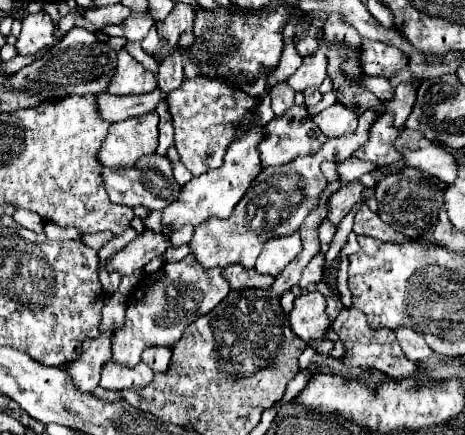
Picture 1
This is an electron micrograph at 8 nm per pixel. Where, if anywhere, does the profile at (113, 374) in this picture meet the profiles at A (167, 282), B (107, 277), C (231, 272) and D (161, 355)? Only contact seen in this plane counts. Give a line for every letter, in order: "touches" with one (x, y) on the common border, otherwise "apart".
A: touches (124, 363)
B: apart
C: apart
D: touches (148, 366)

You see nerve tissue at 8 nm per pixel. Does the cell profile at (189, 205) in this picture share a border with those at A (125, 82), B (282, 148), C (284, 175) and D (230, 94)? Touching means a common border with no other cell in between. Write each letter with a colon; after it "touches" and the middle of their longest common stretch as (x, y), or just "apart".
A: apart
B: touches (258, 151)
C: touches (235, 204)
D: touches (225, 151)

